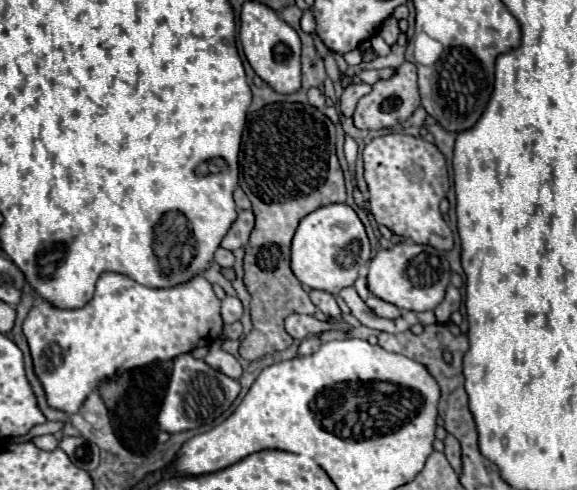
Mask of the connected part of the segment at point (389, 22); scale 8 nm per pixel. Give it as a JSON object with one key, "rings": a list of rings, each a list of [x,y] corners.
{"rings":[[[388,16],[382,26],[380,26],[380,36],[388,42],[388,44],[394,44],[396,38],[398,38],[400,30],[398,30],[398,20],[394,16]]]}

